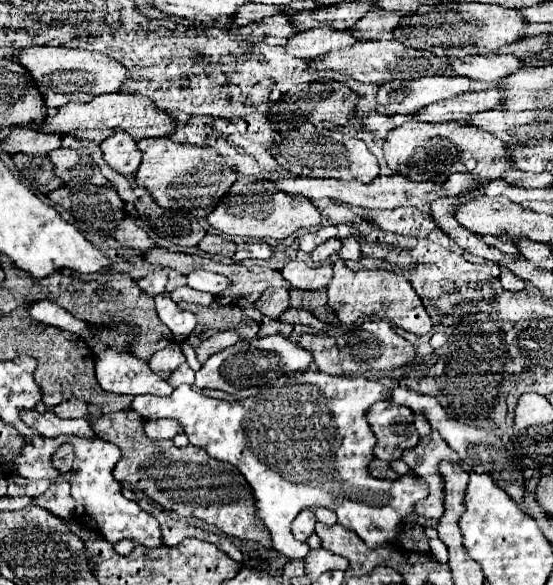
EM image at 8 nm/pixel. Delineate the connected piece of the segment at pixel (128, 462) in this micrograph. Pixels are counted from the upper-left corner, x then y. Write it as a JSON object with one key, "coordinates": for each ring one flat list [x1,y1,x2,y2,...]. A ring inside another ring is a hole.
{"coordinates":[[133,409,99,415,93,419,93,429,101,439,115,443,123,453,113,469,113,475,119,483,129,483,133,489,143,491,149,499,159,503,163,509,177,513,179,517,185,517,185,507,189,507,193,517,219,527,229,537,249,539,251,523,251,539,271,549,269,529,255,515,257,507,253,489,233,465,217,461,193,445,179,449,171,441,147,441,147,435,143,433,143,419]]}

